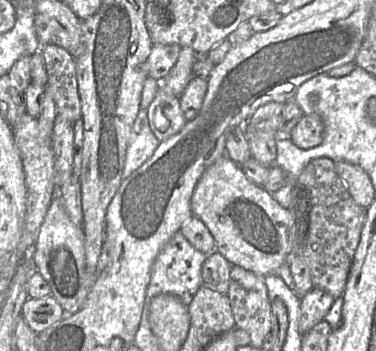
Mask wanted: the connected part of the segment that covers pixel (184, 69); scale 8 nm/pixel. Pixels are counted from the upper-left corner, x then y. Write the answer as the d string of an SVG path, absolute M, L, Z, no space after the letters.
M182 47L175 66L161 81L159 90L179 98L194 78L192 68L196 61L196 52L190 47Z

